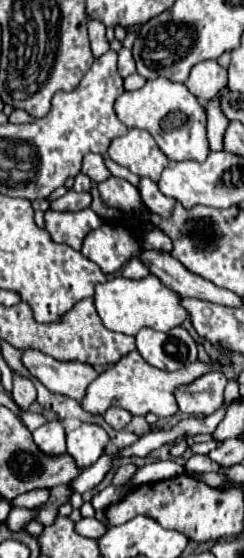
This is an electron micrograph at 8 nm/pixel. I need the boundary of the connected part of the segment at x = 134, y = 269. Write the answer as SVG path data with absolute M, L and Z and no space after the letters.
M132 257L132 259L126 263L126 267L124 267L122 275L124 275L124 277L128 277L128 279L144 279L144 277L148 277L148 275L150 275L150 271L148 271L148 267L146 267L140 259Z

